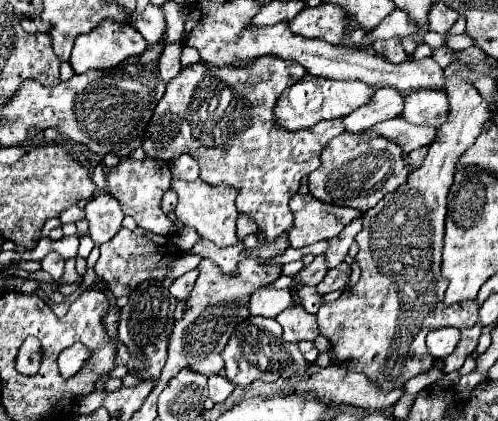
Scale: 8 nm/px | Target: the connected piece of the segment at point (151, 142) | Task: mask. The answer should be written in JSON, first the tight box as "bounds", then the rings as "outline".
{"bounds":[142,55,344,241],"outline":[[[274,55],[258,57],[254,61],[236,61],[234,65],[210,67],[206,63],[194,63],[190,67],[182,67],[178,77],[166,83],[166,93],[162,101],[154,109],[154,117],[150,125],[146,125],[146,137],[142,139],[142,149],[152,159],[170,161],[182,153],[194,157],[200,165],[200,179],[208,185],[230,185],[240,191],[236,199],[236,207],[242,215],[250,215],[266,241],[276,241],[282,233],[290,231],[294,225],[292,211],[288,201],[298,193],[300,179],[310,175],[320,167],[320,153],[332,137],[344,131],[340,119],[321,121],[314,129],[304,129],[296,133],[280,131],[274,125],[274,103],[278,95],[294,85],[298,79],[306,75],[306,69],[292,61],[282,61]]]}

